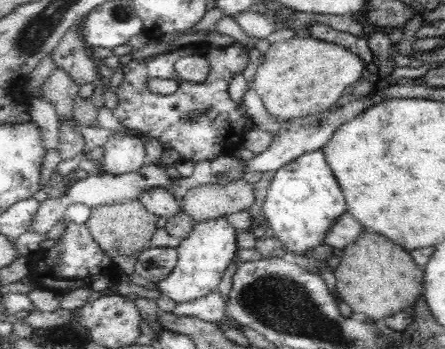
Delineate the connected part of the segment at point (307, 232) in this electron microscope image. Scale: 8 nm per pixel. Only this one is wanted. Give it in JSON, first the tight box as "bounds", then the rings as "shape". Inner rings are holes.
{"bounds":[262,149,346,263],"shape":[[[322,149],[314,150],[296,157],[292,162],[282,165],[275,171],[275,175],[268,184],[265,201],[262,207],[263,225],[277,242],[278,246],[286,252],[286,258],[293,261],[307,263],[306,250],[324,244],[328,226],[346,213],[346,200],[343,190],[339,187],[331,168],[327,166]]]}

